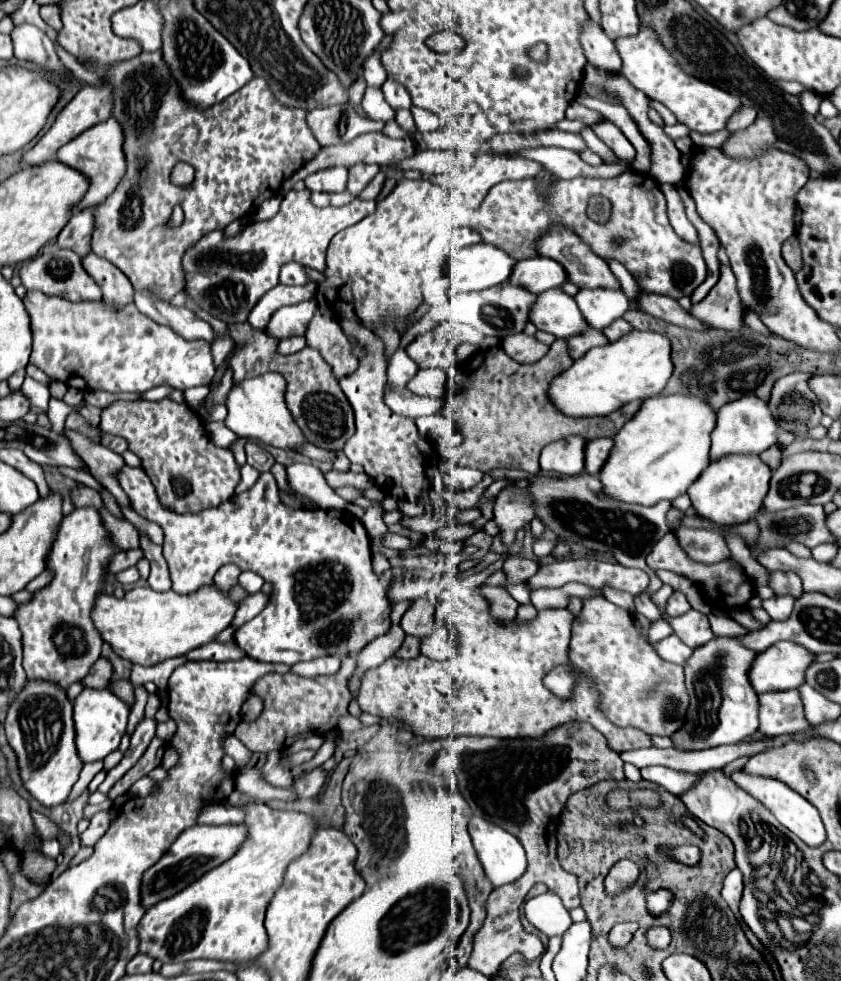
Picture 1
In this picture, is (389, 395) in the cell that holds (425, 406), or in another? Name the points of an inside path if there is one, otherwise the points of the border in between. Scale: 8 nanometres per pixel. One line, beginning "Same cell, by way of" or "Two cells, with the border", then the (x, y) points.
Same cell, by way of (405, 404)

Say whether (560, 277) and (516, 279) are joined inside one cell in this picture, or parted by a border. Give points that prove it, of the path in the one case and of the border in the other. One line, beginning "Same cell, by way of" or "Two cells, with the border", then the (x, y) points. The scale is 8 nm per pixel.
Same cell, by way of (520, 269)

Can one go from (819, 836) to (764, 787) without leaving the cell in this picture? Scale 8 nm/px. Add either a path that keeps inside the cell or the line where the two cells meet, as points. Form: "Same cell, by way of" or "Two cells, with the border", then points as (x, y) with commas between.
Same cell, by way of (816, 836)

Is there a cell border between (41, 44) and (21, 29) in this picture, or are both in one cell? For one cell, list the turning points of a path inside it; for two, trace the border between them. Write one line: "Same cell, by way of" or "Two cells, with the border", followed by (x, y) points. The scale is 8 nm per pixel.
Same cell, by way of (31, 37)

